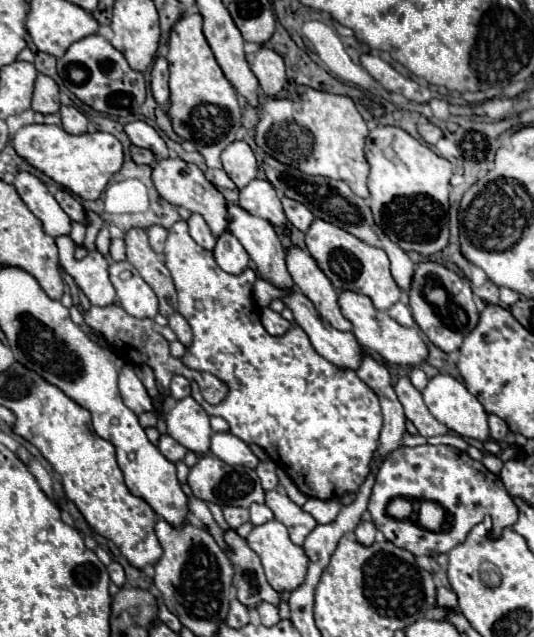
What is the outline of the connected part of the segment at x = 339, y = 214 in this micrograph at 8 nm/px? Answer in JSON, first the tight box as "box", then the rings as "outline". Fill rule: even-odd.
{"box":[263,157,415,291],"outline":[[[265,157],[263,163],[265,163],[267,181],[277,189],[277,193],[279,193],[281,197],[295,199],[295,201],[303,203],[315,217],[319,217],[319,219],[323,219],[323,221],[329,221],[329,223],[333,223],[333,225],[349,231],[351,235],[355,235],[357,239],[361,239],[361,241],[365,241],[365,243],[369,243],[369,245],[373,245],[373,247],[381,247],[381,249],[387,253],[389,261],[391,261],[391,273],[393,273],[393,277],[395,277],[395,281],[397,281],[397,285],[399,285],[401,289],[405,289],[405,291],[409,289],[409,283],[411,283],[413,267],[415,267],[415,265],[411,263],[411,259],[407,257],[407,253],[405,253],[401,247],[397,247],[397,243],[393,243],[393,241],[375,225],[373,215],[371,215],[371,209],[367,207],[367,203],[365,203],[361,197],[357,197],[357,195],[349,189],[349,185],[347,185],[345,181],[335,181],[335,179],[327,179],[327,177],[313,177],[313,175],[305,175],[303,171],[297,171],[297,169],[293,171],[289,165],[277,161],[275,157]]]}

